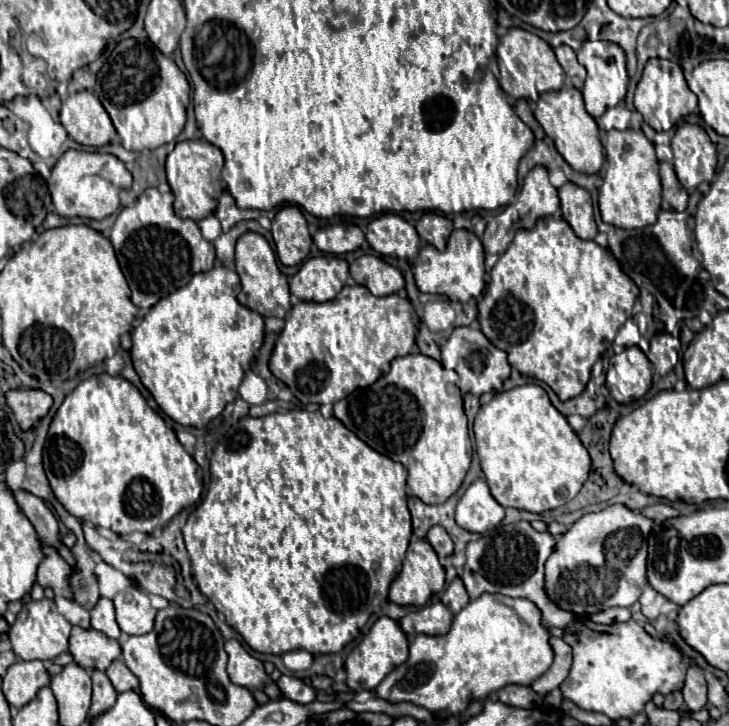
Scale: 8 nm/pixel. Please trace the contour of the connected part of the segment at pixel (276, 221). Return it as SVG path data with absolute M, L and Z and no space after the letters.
M285 206L273 218L273 240L277 256L285 266L297 266L309 256L311 234L297 206Z

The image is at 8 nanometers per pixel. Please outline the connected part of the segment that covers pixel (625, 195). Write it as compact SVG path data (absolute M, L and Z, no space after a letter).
M609 130L607 132L607 172L599 188L599 212L605 224L633 230L655 224L661 210L661 182L659 162L653 144L641 130Z

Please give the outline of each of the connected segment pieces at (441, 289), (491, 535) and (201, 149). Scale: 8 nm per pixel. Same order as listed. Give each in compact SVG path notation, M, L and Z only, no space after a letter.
M453 230L445 252L439 252L435 246L423 246L413 264L413 276L417 288L425 294L443 294L453 302L469 302L477 298L485 288L485 250L481 240L467 230Z
M517 522L507 526L497 526L475 542L467 544L467 562L463 566L461 580L471 598L479 598L483 592L503 594L511 598L527 598L537 604L543 612L543 624L547 628L567 628L577 616L573 612L563 612L557 604L547 600L547 592L543 592L543 572L545 562L551 552L555 552L555 536L545 532L537 532L529 522Z
M207 140L177 142L173 152L167 156L167 180L175 196L175 214L179 218L191 218L199 222L215 212L215 204L223 191L220 179L223 166L221 150Z

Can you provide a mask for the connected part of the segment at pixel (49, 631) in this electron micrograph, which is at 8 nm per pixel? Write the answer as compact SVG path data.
M39 600L39 602L27 602L23 610L17 614L15 624L9 630L9 640L13 646L13 652L21 660L41 660L49 662L57 658L59 654L67 652L67 640L71 636L71 622L57 610L53 600Z

